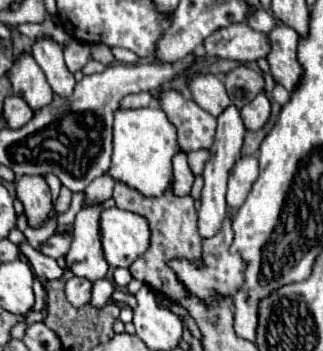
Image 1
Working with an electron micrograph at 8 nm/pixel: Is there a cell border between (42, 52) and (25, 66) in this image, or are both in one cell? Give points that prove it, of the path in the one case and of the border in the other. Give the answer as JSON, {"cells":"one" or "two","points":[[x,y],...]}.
{"cells":"two","points":[[32,55],[39,68],[45,73],[45,78],[53,89],[54,95]]}

